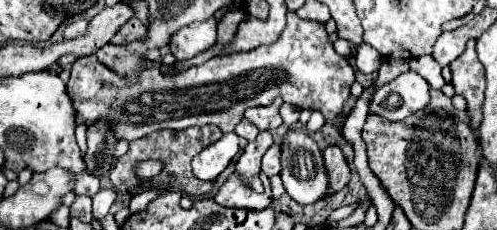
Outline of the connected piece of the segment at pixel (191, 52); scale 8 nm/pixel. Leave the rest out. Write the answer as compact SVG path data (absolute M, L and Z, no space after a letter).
M212 16L210 20L190 24L186 28L180 28L172 38L170 38L170 52L178 60L190 60L196 54L208 50L216 42L216 18Z

